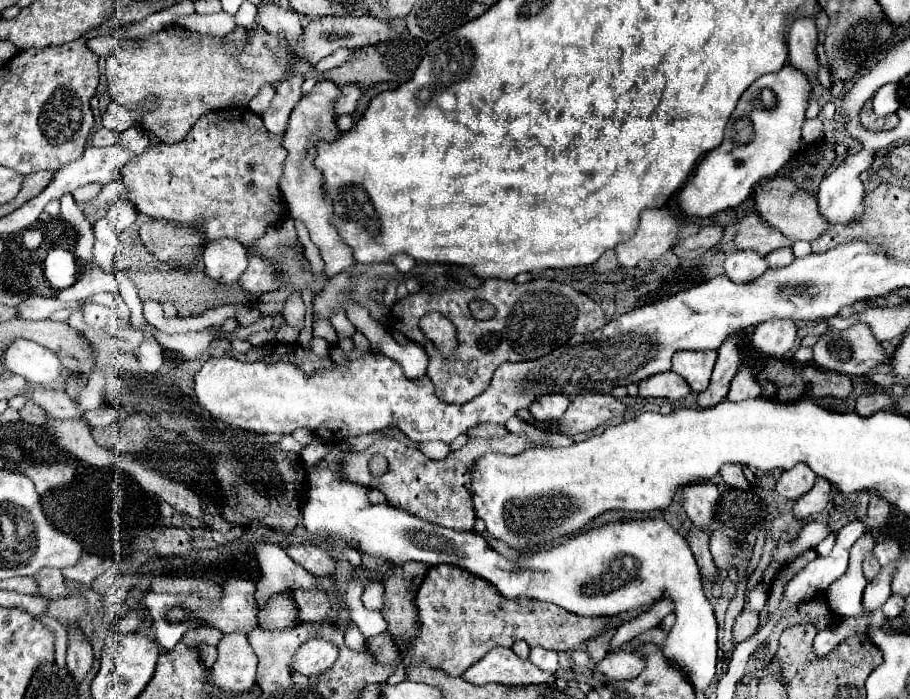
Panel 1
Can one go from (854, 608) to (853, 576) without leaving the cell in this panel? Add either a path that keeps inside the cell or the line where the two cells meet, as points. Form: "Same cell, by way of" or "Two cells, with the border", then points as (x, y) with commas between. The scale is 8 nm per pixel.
Same cell, by way of (851, 592)

